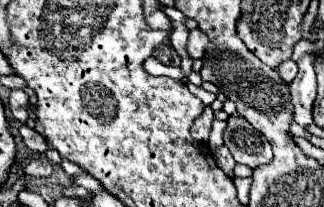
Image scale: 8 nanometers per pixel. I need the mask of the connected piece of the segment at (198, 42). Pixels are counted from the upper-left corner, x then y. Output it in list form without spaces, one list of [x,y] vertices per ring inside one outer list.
[[[195,28],[195,30],[189,32],[189,40],[187,40],[187,46],[185,46],[189,58],[193,58],[193,60],[201,58],[205,54],[207,46],[209,46],[209,38],[199,28]]]

